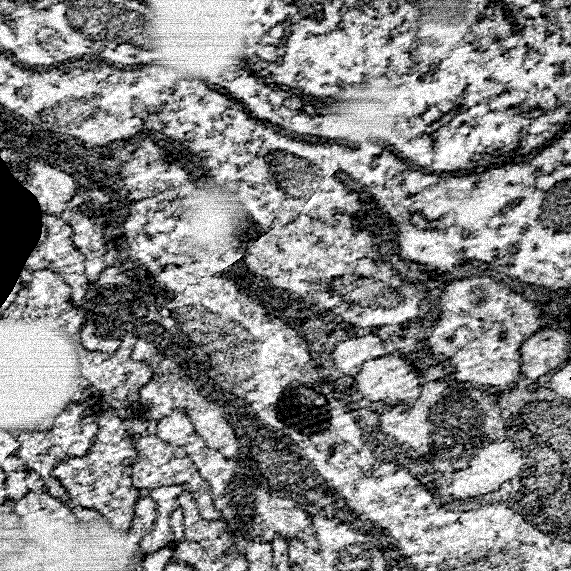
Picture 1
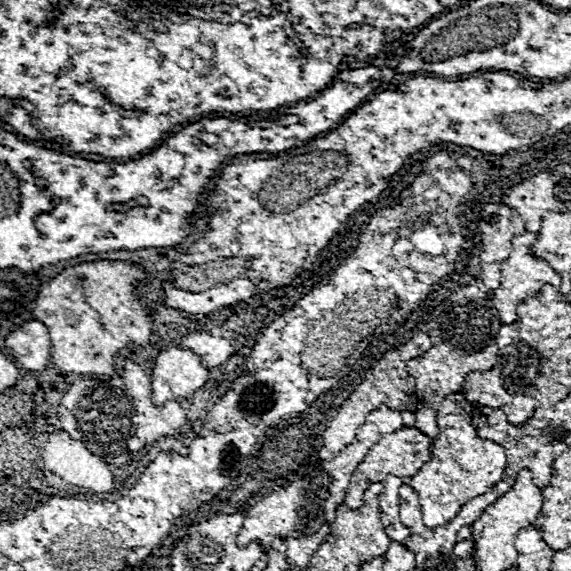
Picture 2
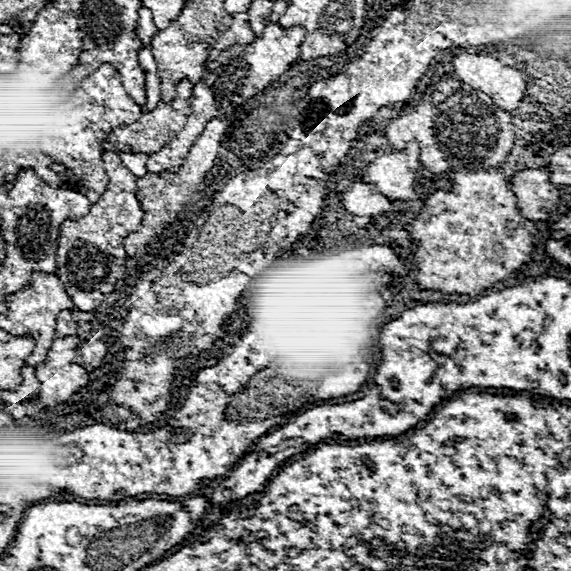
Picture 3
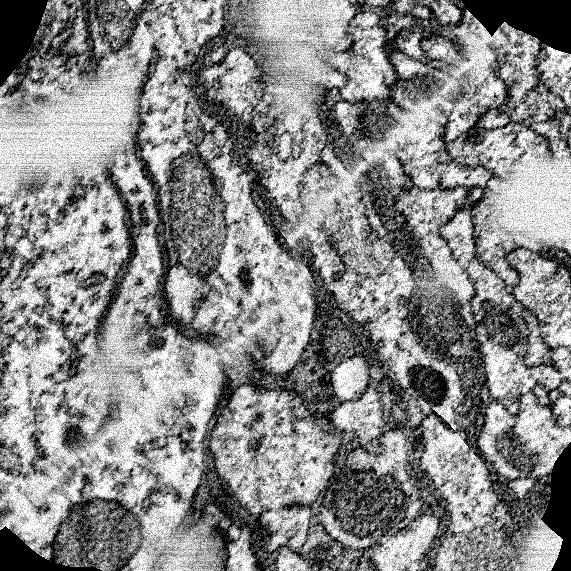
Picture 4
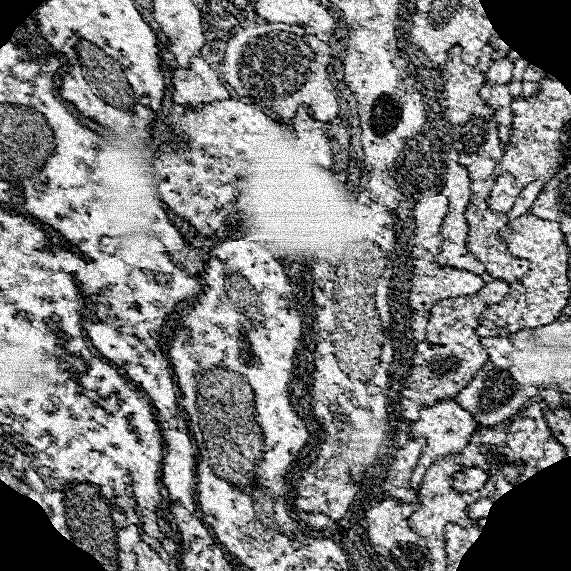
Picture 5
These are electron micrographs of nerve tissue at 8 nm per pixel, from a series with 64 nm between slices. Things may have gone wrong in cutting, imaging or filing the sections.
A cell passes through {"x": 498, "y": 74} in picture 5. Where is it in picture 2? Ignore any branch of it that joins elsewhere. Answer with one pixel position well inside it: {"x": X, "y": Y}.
{"x": 277, "y": 558}

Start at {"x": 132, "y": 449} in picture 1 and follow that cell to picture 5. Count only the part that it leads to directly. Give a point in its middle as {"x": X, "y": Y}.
{"x": 536, "y": 298}

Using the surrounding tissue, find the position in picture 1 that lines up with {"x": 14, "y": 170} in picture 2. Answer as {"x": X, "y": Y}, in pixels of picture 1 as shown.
{"x": 544, "y": 182}

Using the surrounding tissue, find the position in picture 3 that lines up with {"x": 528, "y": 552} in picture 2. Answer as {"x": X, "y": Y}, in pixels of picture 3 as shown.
{"x": 10, "y": 49}

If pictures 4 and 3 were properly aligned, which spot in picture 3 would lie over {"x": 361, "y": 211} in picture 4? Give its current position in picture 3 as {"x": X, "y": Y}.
{"x": 187, "y": 247}

